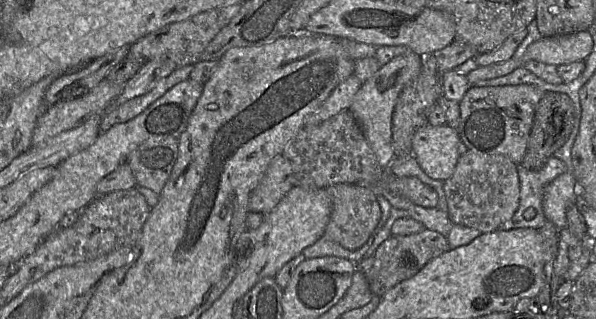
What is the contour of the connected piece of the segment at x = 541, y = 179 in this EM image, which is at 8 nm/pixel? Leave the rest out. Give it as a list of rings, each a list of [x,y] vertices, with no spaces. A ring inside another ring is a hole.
[[[551,156],[539,170],[529,170],[521,164],[517,165],[520,183],[520,201],[517,211],[512,218],[500,225],[500,230],[518,228],[539,229],[546,222],[542,200],[545,187],[557,176],[568,171],[567,165],[559,158]],[[527,208],[535,209],[535,216],[526,220],[523,216]]]

